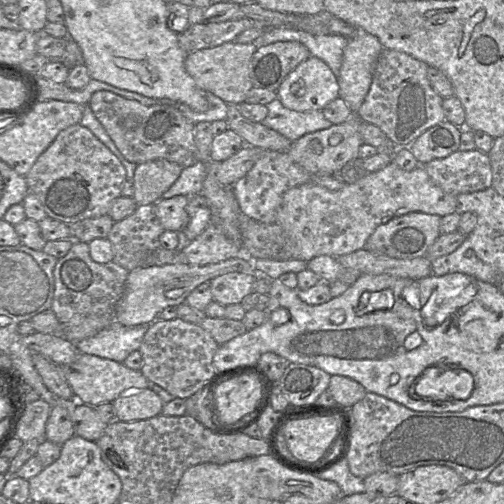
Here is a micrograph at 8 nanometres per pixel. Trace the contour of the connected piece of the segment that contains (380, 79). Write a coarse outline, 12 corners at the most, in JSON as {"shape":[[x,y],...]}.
{"shape":[[383,49],[356,113],[408,148],[445,121],[428,67]]}

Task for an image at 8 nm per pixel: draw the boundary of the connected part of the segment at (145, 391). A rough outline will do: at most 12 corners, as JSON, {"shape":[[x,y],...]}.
{"shape":[[147,387],[124,393],[112,404],[116,420],[160,415],[164,402]]}

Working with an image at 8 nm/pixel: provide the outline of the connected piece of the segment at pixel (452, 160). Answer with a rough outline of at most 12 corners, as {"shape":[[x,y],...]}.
{"shape":[[456,151],[421,165],[458,196],[492,185],[490,159]]}

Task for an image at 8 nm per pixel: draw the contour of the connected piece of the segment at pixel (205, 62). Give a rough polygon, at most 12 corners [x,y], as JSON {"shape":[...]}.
{"shape":[[235,41],[187,55],[200,89],[226,103],[253,88],[255,43]]}

